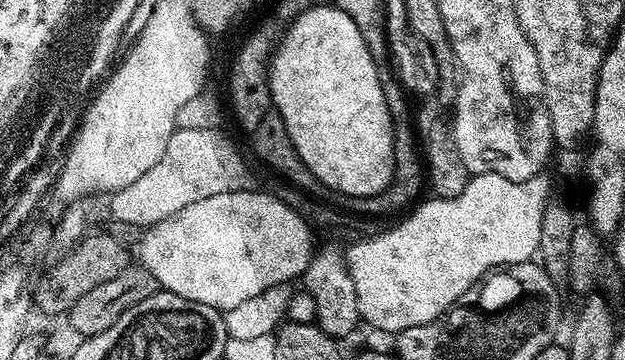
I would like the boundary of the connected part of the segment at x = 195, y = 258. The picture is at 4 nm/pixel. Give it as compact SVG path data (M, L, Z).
M252 191L201 195L181 212L152 225L138 243L139 263L152 271L161 289L221 310L238 306L238 302L270 290L270 286L295 281L295 276L303 277L314 255L313 229L279 195Z

